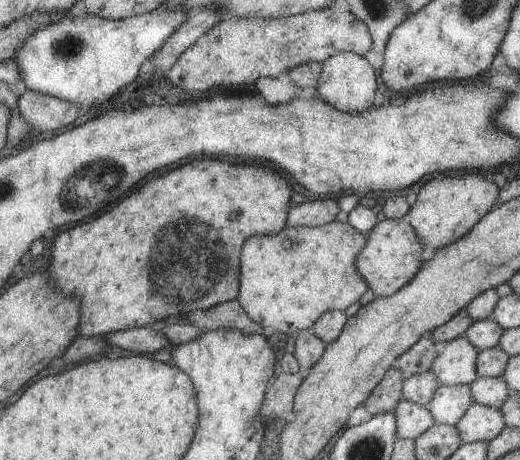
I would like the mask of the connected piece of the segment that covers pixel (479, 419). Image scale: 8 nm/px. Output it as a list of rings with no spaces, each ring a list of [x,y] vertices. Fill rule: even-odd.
[[[472,403],[462,418],[454,425],[462,443],[484,441],[496,438],[504,424],[504,416],[500,409]]]

